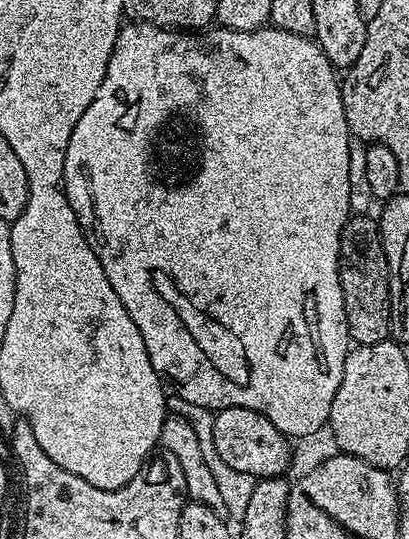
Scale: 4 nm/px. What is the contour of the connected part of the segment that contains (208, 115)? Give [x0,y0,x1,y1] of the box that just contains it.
[62,20,352,440]

